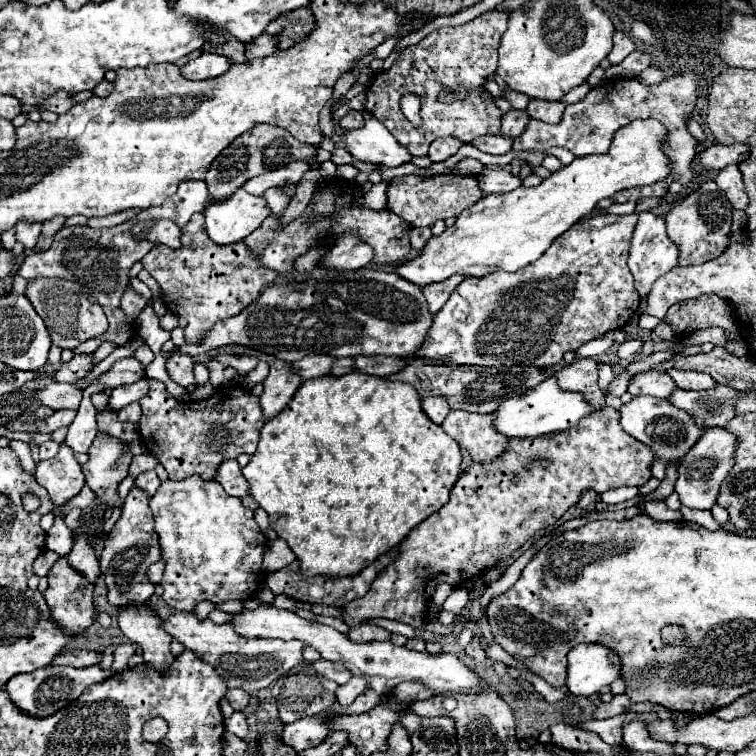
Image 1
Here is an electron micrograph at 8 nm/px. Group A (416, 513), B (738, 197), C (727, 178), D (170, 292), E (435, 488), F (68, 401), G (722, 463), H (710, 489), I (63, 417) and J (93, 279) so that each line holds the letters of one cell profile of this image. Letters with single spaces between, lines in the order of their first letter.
A E
B C
D
F
G H
I
J

